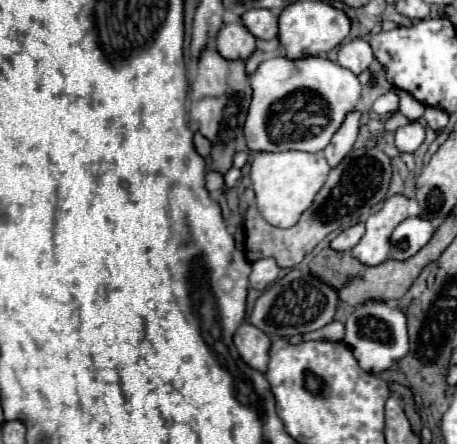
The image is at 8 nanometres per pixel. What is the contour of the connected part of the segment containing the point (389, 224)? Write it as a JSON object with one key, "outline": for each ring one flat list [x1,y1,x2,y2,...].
{"outline":[[394,194,390,198,384,200,384,206,376,212,376,214,370,214,368,220,366,220,366,234,362,236,362,240,352,248,352,256,356,260,360,260,364,266,378,266,382,264,386,258,388,258,388,252,390,252,390,236,394,232,394,228,406,220,410,216,410,200,402,194]]}

